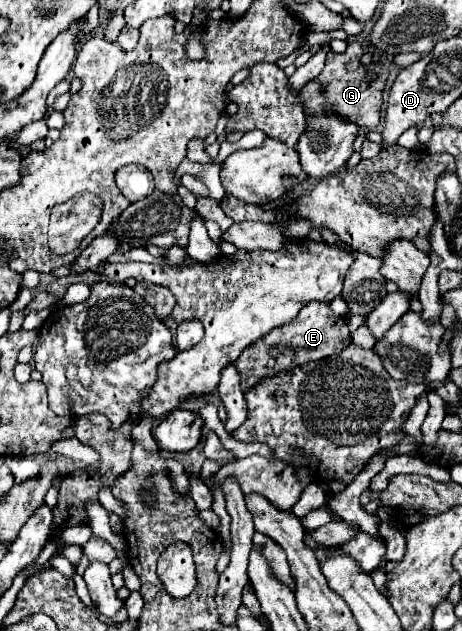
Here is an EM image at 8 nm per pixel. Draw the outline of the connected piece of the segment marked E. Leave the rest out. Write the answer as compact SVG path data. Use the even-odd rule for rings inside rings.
M308 302L292 322L274 328L272 332L250 344L250 348L246 348L242 356L238 356L236 364L242 372L242 390L246 390L250 384L256 384L262 376L274 376L280 370L296 368L298 364L310 360L334 356L342 352L350 342L352 338L346 320L336 316L328 302Z

